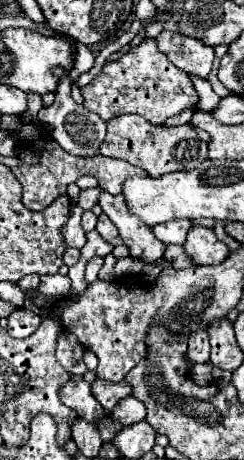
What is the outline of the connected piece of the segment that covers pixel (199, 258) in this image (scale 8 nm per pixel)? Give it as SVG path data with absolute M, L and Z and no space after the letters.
M194 225L188 231L188 239L184 243L184 251L192 257L196 265L218 265L228 257L228 247L218 241L212 229L202 225Z

